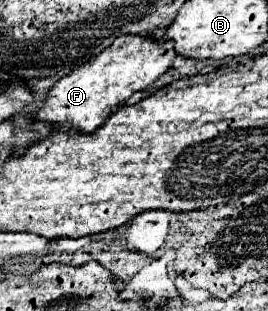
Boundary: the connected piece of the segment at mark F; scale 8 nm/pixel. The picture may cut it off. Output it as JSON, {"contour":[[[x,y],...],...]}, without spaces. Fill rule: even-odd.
{"contour":[[[122,35],[100,55],[92,57],[82,67],[74,69],[62,77],[48,91],[46,101],[30,117],[34,121],[44,121],[50,125],[72,125],[80,133],[92,133],[98,129],[114,109],[118,109],[132,93],[144,91],[152,85],[162,73],[170,69],[170,63],[176,59],[174,43],[154,41],[138,35]]]}

